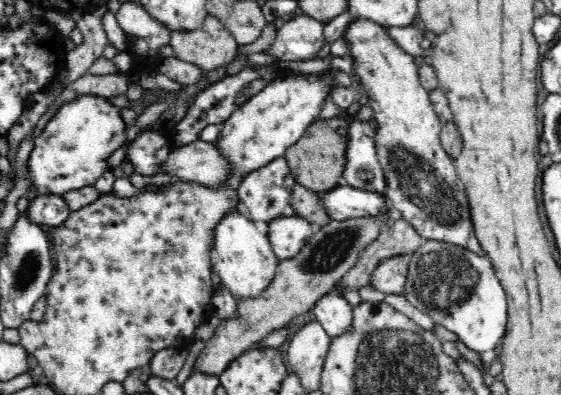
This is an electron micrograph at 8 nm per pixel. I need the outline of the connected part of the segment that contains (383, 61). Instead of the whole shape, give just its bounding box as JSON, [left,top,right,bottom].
[342,19,486,256]

